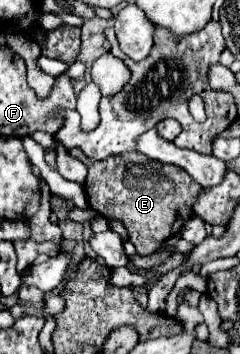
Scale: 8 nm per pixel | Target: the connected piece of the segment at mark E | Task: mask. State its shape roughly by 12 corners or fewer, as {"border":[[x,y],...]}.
{"border":[[139,152],[91,160],[89,206],[151,256],[201,186]]}

